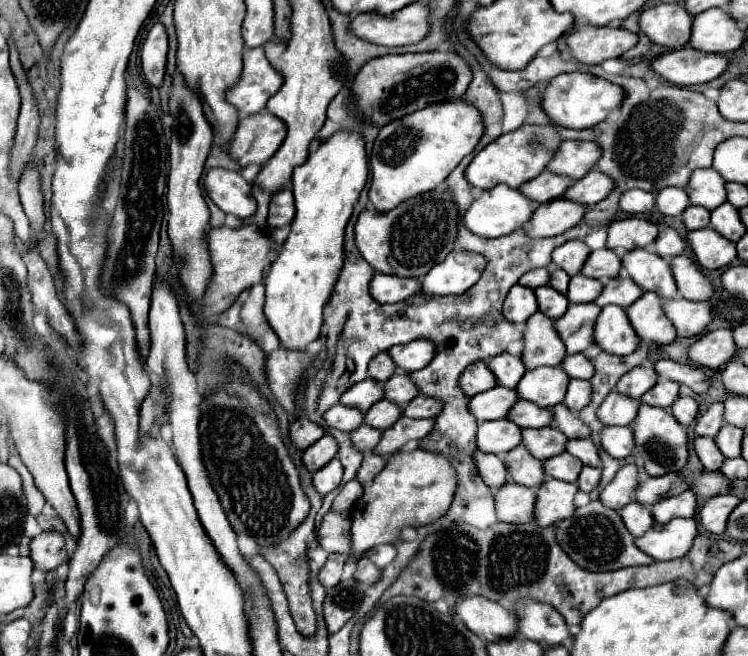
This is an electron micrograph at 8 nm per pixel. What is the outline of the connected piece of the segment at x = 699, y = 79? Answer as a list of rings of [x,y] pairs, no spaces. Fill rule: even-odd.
[[[692,47],[668,51],[650,63],[650,69],[678,87],[700,85],[716,79],[728,67],[726,55],[702,53]]]

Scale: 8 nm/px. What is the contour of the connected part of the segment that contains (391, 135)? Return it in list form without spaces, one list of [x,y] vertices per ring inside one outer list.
[[[464,101],[428,105],[382,127],[370,155],[372,185],[368,197],[376,211],[390,211],[406,199],[436,189],[454,167],[474,151],[484,133],[482,117]]]

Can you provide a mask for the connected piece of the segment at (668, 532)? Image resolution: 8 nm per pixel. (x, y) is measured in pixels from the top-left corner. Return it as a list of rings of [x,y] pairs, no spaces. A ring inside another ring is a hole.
[[[676,517],[664,525],[654,523],[642,537],[636,539],[636,547],[656,561],[678,559],[688,553],[696,533],[698,529],[694,519]]]

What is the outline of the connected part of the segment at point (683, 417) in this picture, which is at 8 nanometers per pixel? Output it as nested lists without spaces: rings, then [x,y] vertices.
[[[678,397],[672,405],[672,415],[680,425],[690,425],[696,419],[698,403],[692,397]]]

